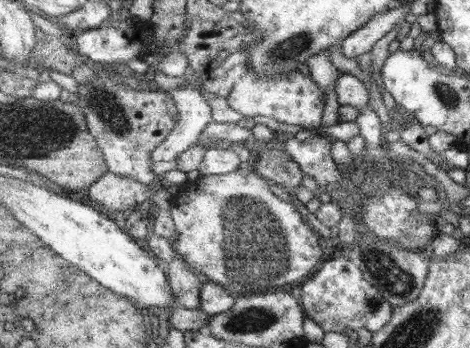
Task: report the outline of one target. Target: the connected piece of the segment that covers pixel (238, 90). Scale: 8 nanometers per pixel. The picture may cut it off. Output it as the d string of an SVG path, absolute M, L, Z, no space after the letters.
M297 69L278 77L261 77L259 73L249 71L234 85L228 99L232 109L239 111L243 117L264 115L286 125L300 125L313 133L322 125L324 93L311 74L304 75Z

